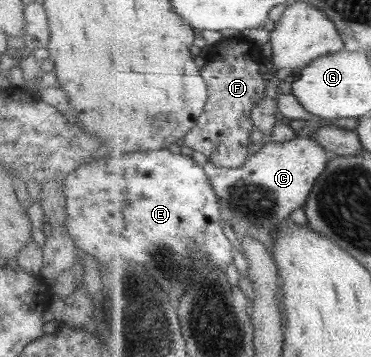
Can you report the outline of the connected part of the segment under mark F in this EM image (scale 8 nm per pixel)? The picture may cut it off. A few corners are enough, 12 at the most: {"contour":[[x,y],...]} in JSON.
{"contour":[[216,43],[201,67],[209,100],[184,144],[216,167],[251,156],[266,98],[261,47]]}

